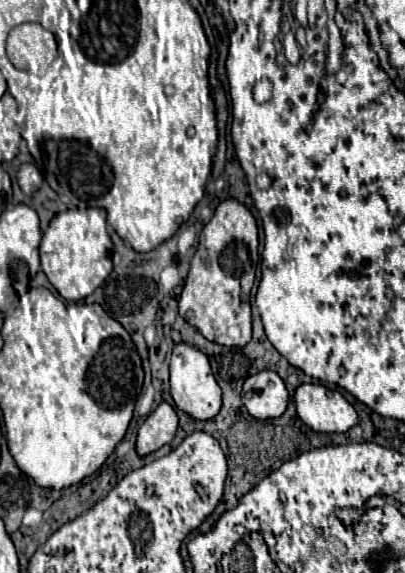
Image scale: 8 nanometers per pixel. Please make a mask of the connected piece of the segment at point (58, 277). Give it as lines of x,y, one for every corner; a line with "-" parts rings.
67,209
53,217
39,247
41,269
49,283
67,301
79,301
89,297
111,273
111,251
113,243
107,233
105,209

